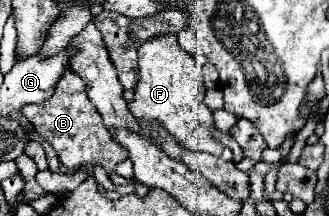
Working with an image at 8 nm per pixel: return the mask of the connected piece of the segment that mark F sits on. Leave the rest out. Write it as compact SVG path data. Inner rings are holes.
M169 33L151 37L139 47L139 83L133 103L129 103L129 111L143 123L157 119L187 149L207 151L219 157L223 145L217 143L207 131L213 125L213 115L211 109L203 103L203 97L205 83L201 69L197 67L193 55L179 47L177 35Z

